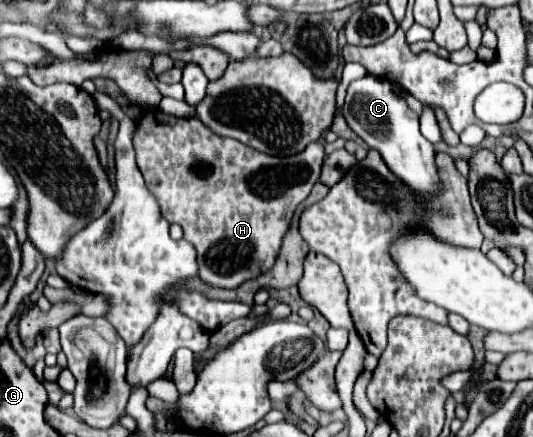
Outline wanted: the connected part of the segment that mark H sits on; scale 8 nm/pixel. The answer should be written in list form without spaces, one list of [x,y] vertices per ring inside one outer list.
[[[147,109],[145,115],[141,117],[141,123],[137,125],[137,131],[135,131],[135,153],[137,153],[137,165],[147,181],[147,187],[149,191],[155,195],[159,207],[161,207],[161,215],[163,219],[167,219],[169,223],[179,223],[181,229],[183,229],[183,237],[195,247],[197,251],[197,265],[199,265],[199,277],[201,281],[209,283],[209,285],[215,285],[215,287],[239,287],[239,283],[247,281],[247,279],[253,279],[255,275],[267,271],[273,267],[275,263],[275,257],[277,257],[277,251],[281,247],[281,241],[283,241],[283,235],[287,233],[289,229],[289,221],[293,217],[293,211],[297,209],[297,205],[311,193],[311,187],[315,185],[315,181],[319,179],[319,171],[321,171],[321,163],[323,163],[323,157],[325,157],[325,151],[323,151],[323,145],[321,143],[311,143],[307,145],[305,151],[297,153],[297,155],[291,155],[291,157],[275,157],[275,155],[267,155],[267,153],[261,153],[261,151],[255,151],[247,145],[243,145],[241,141],[235,141],[235,139],[225,139],[225,137],[219,137],[219,135],[213,135],[211,129],[207,129],[197,117],[191,117],[191,119],[183,119],[183,117],[173,117],[173,115],[165,115],[161,113],[159,109]]]

